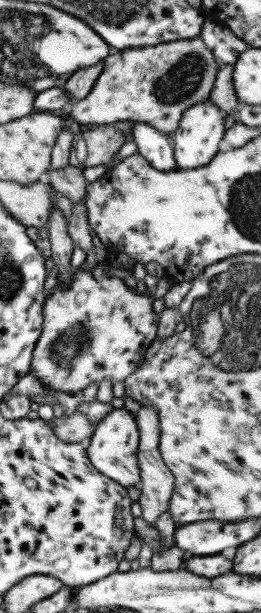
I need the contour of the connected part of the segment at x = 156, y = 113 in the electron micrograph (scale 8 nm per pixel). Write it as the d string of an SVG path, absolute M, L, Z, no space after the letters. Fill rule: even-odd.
M199 37L118 50L103 59L102 71L86 97L71 103L70 117L80 125L140 122L170 139L182 112L209 97L217 68L210 49Z

